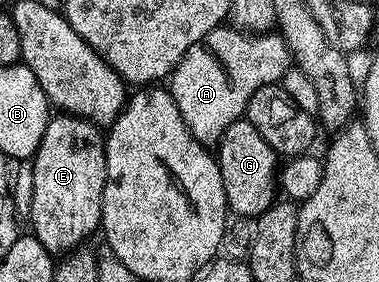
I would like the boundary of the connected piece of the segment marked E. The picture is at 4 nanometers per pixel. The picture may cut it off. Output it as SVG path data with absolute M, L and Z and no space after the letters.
M50 117L43 132L43 140L31 161L34 166L34 196L27 215L28 221L33 221L31 233L50 254L60 256L89 240L85 238L91 237L93 229L96 231L101 225L101 201L105 187L105 144L102 131L83 118Z

